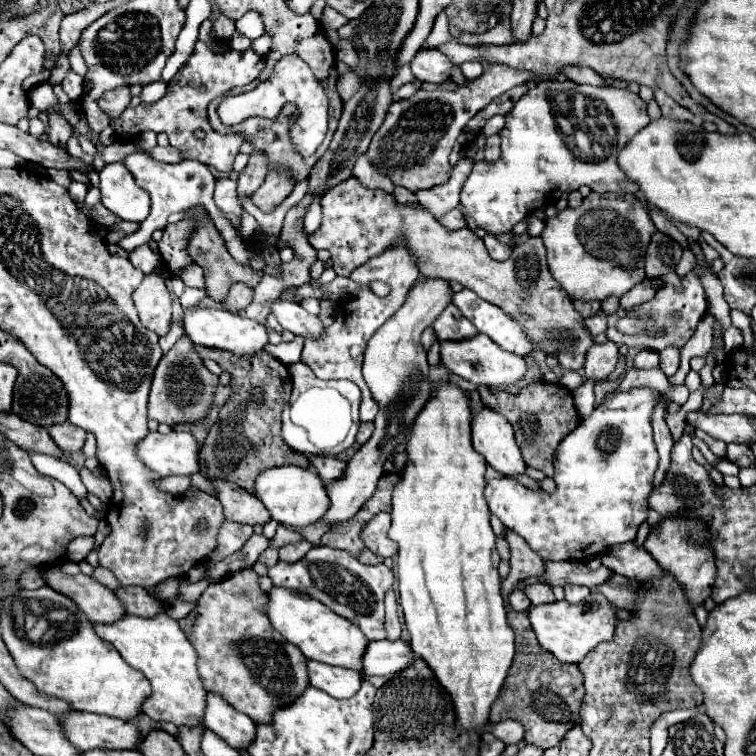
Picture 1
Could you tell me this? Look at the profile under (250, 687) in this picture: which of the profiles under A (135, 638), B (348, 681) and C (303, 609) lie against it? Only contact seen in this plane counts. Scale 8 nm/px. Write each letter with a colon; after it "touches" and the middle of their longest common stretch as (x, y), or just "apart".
A: touches (196, 663)
B: touches (307, 671)
C: touches (279, 633)

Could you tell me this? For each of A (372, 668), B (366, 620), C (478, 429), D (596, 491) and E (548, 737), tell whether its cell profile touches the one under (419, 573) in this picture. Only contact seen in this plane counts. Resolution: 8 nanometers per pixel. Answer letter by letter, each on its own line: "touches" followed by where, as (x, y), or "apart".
A: touches (410, 647)
B: touches (395, 578)
C: touches (473, 445)
D: touches (485, 498)
E: touches (511, 663)

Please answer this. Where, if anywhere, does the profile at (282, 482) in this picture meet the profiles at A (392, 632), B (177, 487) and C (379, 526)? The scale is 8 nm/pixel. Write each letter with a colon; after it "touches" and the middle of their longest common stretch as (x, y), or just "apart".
A: apart
B: apart
C: apart

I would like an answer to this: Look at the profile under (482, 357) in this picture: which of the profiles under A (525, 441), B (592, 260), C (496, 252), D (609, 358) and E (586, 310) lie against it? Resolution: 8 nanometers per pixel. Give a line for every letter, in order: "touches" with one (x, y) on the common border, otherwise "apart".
A: touches (493, 387)
B: apart
C: apart
D: apart
E: apart

